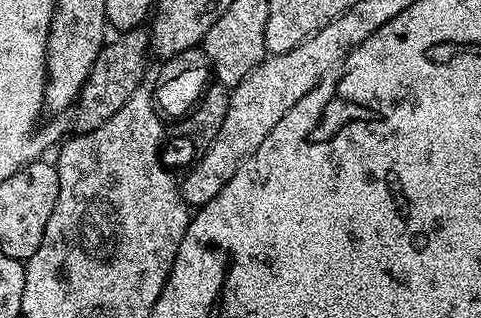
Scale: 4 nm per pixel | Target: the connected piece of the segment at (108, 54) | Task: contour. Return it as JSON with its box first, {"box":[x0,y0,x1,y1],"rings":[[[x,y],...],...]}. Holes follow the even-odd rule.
{"box":[72,26,151,131],"rings":[[[144,26],[132,27],[130,31],[122,31],[116,37],[110,38],[95,57],[95,65],[91,65],[91,73],[72,108],[73,131],[94,131],[103,125],[103,121],[111,121],[123,105],[127,105],[127,97],[135,93],[143,85],[141,79],[145,75],[145,62],[151,59],[149,32]],[[117,38],[117,39],[113,39]]]}

